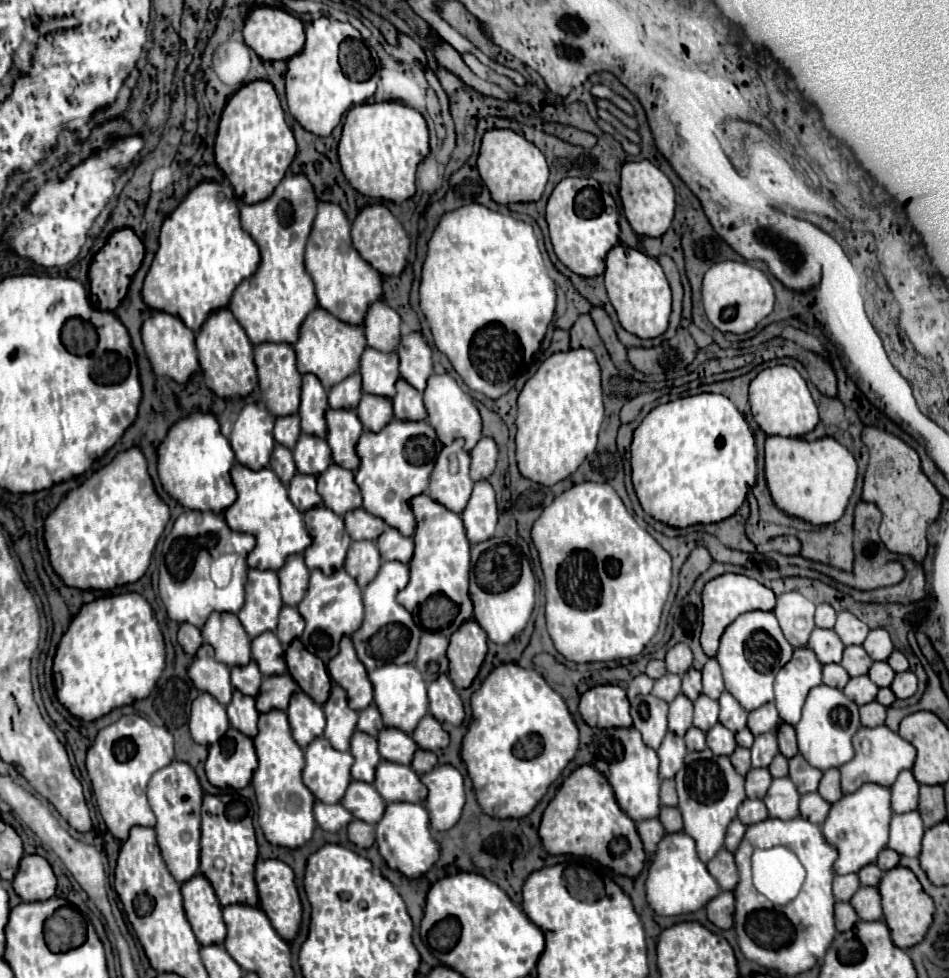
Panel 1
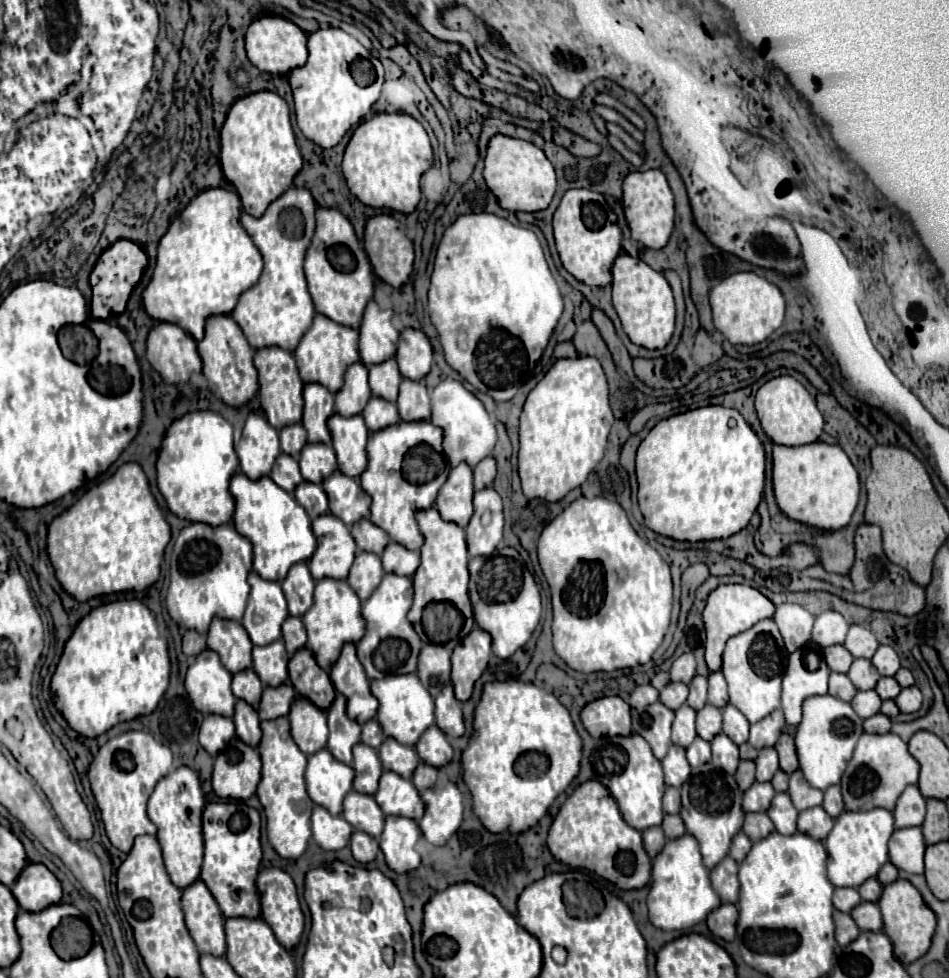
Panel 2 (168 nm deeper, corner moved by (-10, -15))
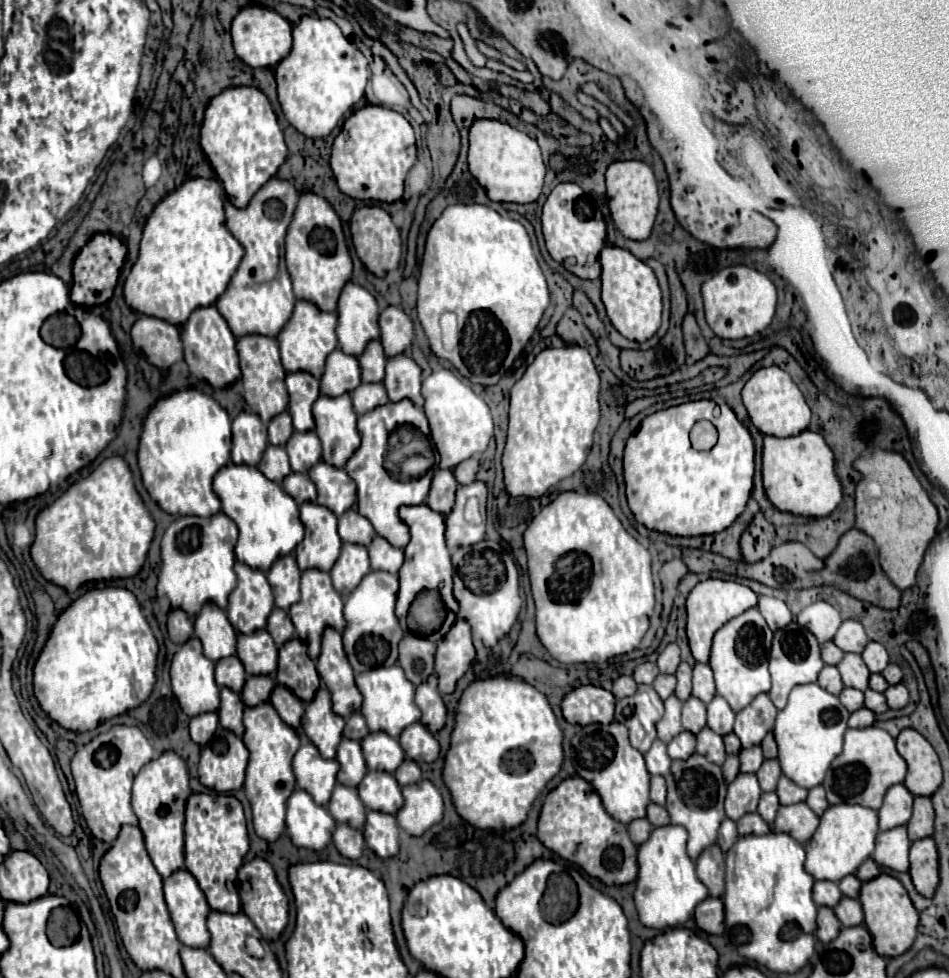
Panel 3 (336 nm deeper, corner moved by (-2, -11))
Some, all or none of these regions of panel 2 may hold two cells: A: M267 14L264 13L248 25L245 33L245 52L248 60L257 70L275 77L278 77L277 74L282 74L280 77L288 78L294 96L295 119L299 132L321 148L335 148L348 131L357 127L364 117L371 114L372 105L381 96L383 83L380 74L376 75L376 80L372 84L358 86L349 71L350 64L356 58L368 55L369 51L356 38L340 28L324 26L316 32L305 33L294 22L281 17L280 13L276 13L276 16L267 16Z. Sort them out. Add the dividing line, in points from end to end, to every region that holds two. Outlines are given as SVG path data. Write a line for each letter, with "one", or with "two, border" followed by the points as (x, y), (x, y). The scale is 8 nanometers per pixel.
A: two, border (307, 33), (307, 58), (301, 66), (294, 67), (286, 76)

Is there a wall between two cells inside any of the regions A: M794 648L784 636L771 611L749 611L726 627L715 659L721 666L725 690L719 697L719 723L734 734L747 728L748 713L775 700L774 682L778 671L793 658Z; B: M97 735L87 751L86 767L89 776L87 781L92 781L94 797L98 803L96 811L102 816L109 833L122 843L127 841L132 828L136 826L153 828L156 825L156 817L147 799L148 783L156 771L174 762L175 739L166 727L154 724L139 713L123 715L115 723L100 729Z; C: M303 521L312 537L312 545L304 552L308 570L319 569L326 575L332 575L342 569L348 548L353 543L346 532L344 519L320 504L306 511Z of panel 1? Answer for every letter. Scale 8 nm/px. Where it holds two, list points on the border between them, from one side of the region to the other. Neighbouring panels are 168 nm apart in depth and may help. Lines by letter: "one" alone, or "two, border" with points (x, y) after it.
A: two, border (724, 690), (736, 700), (748, 712)
B: one
C: one

